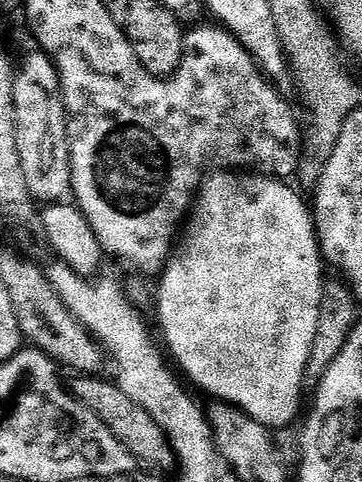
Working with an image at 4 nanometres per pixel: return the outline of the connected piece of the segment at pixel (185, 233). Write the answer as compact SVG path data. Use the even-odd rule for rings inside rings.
M216 171L208 175L159 283L162 342L165 347L167 342L174 366L187 374L186 382L212 395L212 400L234 403L272 429L278 428L278 423L293 422L299 415L325 282L325 263L319 254L312 212L287 186L291 185L258 173Z

